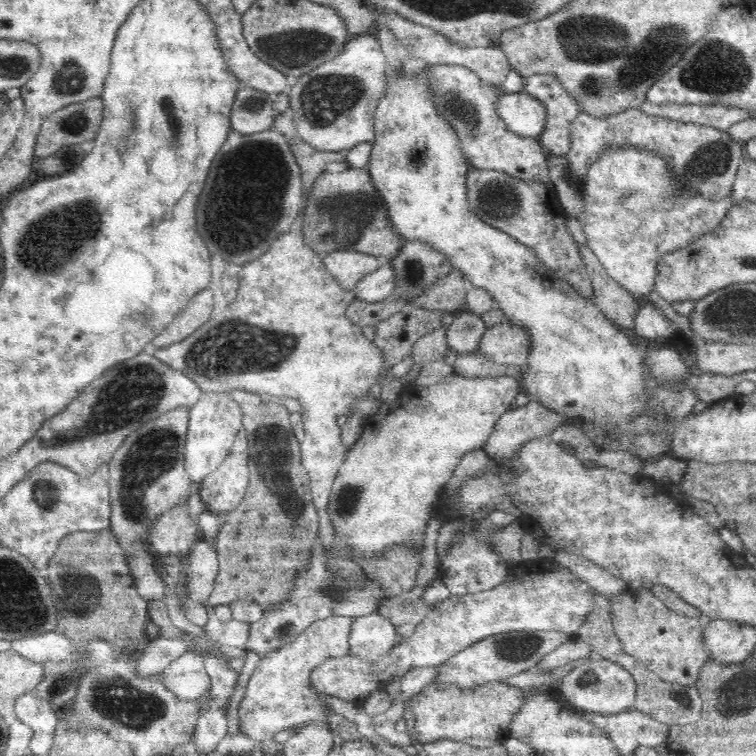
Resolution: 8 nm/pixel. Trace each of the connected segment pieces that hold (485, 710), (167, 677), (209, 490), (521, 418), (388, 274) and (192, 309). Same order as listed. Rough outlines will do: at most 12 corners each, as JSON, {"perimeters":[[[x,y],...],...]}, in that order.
{"perimeters":[[[432,682],[410,698],[426,745],[511,738],[521,688]],[[200,653],[182,654],[162,670],[162,683],[180,699],[211,690]],[[238,431],[220,470],[199,488],[204,510],[236,510],[249,484],[248,437]],[[530,399],[498,419],[483,449],[510,458],[562,416]],[[386,259],[362,278],[355,296],[385,300],[396,290],[396,270]],[[195,294],[174,321],[154,338],[160,349],[211,320],[214,297]]]}

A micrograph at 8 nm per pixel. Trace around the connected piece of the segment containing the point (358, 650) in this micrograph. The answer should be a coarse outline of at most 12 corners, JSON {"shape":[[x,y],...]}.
{"shape":[[374,612],[353,620],[349,654],[378,662],[398,641]]}

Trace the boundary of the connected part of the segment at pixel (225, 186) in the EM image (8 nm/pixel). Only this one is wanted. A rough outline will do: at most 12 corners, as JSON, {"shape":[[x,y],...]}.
{"shape":[[231,131],[196,210],[242,267],[290,230],[300,165],[281,132]]}

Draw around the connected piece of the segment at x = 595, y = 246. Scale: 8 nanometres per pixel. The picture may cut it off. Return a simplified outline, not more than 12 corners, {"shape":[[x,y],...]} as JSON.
{"shape":[[612,146],[577,183],[588,247],[624,291],[734,206]]}

